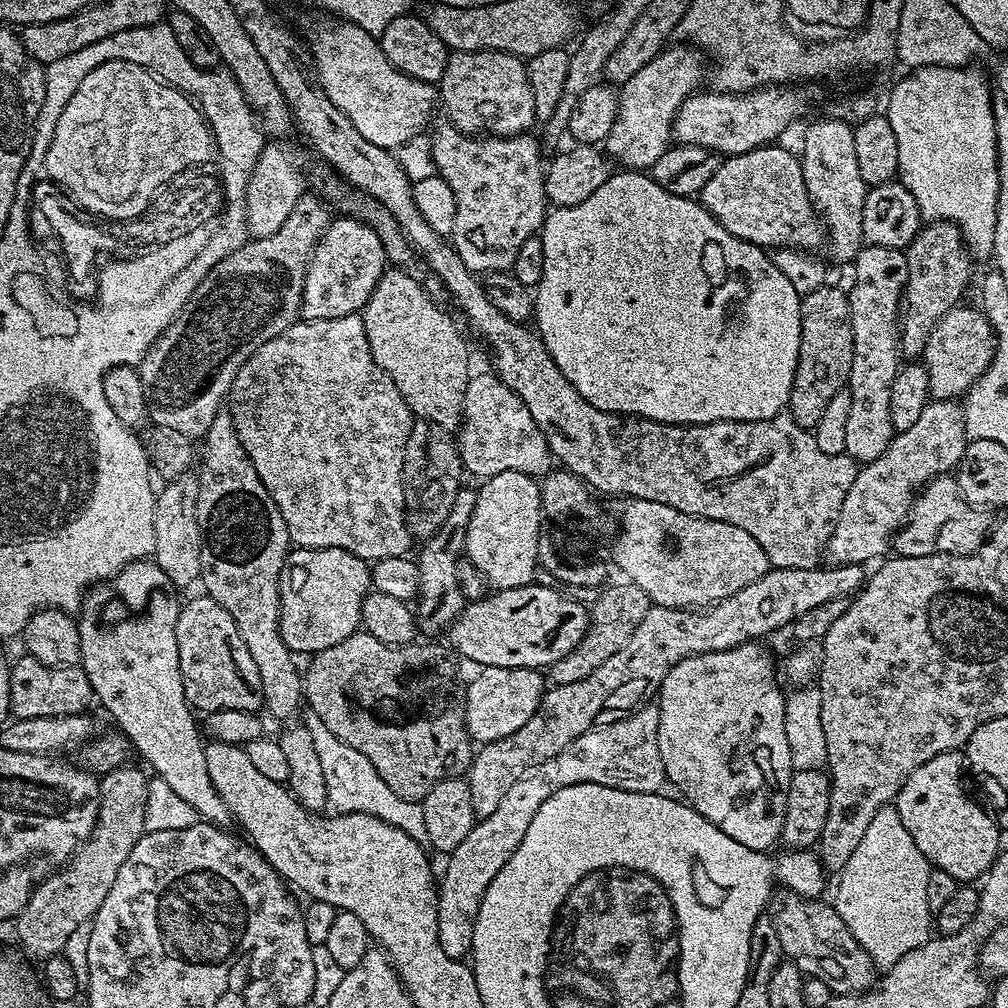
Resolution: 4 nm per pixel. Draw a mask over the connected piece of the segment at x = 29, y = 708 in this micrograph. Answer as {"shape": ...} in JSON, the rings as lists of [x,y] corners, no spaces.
{"shape":[[[21,655],[20,661],[11,665],[10,712],[15,719],[38,718],[39,716],[66,716],[87,713],[94,704],[90,678],[83,667],[55,668],[38,662],[30,655]]]}

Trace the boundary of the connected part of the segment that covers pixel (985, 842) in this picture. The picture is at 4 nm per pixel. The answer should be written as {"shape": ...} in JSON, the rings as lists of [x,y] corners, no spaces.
{"shape":[[[959,751],[943,752],[930,758],[930,762],[922,762],[922,766],[906,778],[902,790],[896,795],[894,806],[898,810],[898,818],[902,818],[902,826],[910,830],[914,846],[922,850],[933,868],[946,870],[946,874],[953,876],[957,882],[976,882],[987,873],[1002,851],[1002,829],[993,817],[991,820],[964,793],[960,785],[963,768],[966,764]]]}

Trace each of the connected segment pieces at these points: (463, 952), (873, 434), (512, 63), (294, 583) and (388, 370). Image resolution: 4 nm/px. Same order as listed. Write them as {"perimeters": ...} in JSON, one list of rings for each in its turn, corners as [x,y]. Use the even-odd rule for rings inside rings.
{"perimeters":[[[[648,702],[635,712],[612,718],[616,720],[609,724],[593,726],[586,734],[574,738],[562,754],[554,754],[554,758],[546,758],[546,762],[522,774],[522,778],[506,790],[494,814],[477,819],[470,834],[458,842],[455,850],[447,853],[448,865],[444,868],[444,877],[439,877],[436,897],[438,942],[442,942],[442,950],[447,956],[464,960],[471,953],[474,922],[478,918],[482,898],[490,882],[494,882],[498,870],[510,862],[514,850],[518,850],[522,838],[526,838],[526,830],[530,830],[530,822],[534,822],[538,806],[542,806],[550,794],[558,794],[558,790],[566,786],[579,784],[601,784],[638,794],[659,793],[663,789],[660,787],[665,787],[662,754],[658,750],[659,713],[659,707]]],[[[868,244],[856,256],[852,270],[852,288],[849,287],[847,293],[854,334],[854,362],[846,385],[850,394],[850,419],[846,421],[844,452],[857,462],[867,462],[881,456],[894,435],[890,422],[890,386],[894,386],[898,367],[901,329],[898,321],[908,281],[908,258],[901,249]]],[[[452,52],[438,82],[438,100],[459,132],[519,136],[537,123],[525,61],[508,52]]],[[[297,548],[289,551],[280,575],[280,633],[282,642],[294,654],[315,654],[330,646],[338,646],[361,627],[362,602],[372,588],[369,561],[358,558],[341,548]]],[[[388,270],[378,282],[374,294],[362,310],[364,333],[377,366],[392,379],[402,394],[413,417],[430,420],[440,428],[455,433],[460,426],[464,409],[464,395],[470,369],[468,369],[468,344],[456,324],[428,297],[428,292],[412,277],[408,270]]]]}

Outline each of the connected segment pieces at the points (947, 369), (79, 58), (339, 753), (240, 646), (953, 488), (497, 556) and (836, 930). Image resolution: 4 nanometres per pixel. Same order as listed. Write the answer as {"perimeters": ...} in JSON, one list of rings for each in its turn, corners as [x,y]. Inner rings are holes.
{"perimeters":[[[[964,307],[950,309],[934,326],[926,342],[922,363],[926,378],[930,380],[928,394],[932,400],[956,400],[963,397],[990,366],[995,353],[996,336],[991,322],[982,311]]],[[[161,22],[152,25],[151,28],[122,30],[118,34],[107,36],[90,46],[86,46],[86,50],[78,50],[75,54],[67,55],[66,58],[47,65],[45,69],[46,98],[43,100],[42,110],[39,111],[39,118],[36,119],[31,153],[28,155],[23,168],[25,172],[28,172],[29,186],[33,186],[36,177],[41,173],[43,159],[46,158],[44,150],[46,145],[49,144],[53,124],[57,121],[62,107],[75,93],[78,82],[81,82],[86,73],[89,70],[96,69],[105,60],[129,60],[138,66],[151,70],[165,84],[172,85],[182,93],[191,94],[195,103],[201,109],[206,110],[206,119],[211,127],[216,144],[224,144],[224,148],[228,148],[228,144],[232,144],[232,148],[236,148],[236,144],[240,144],[240,148],[248,148],[248,152],[252,152],[252,160],[255,164],[261,154],[266,151],[266,144],[264,144],[266,136],[260,127],[260,121],[254,118],[253,112],[228,112],[228,116],[224,116],[224,112],[216,112],[216,108],[224,108],[224,104],[228,104],[228,96],[224,96],[224,92],[236,92],[239,88],[238,82],[232,77],[231,72],[223,66],[217,67],[215,70],[194,66],[190,62],[190,58],[186,58],[186,53],[182,50],[182,47],[178,46],[178,41],[169,25]],[[243,124],[248,124],[248,132],[243,132],[240,129]]],[[[309,715],[307,719],[306,727],[312,731],[318,762],[322,762],[322,774],[326,778],[329,805],[340,814],[365,812],[371,816],[377,816],[398,826],[398,830],[410,834],[410,838],[421,842],[426,841],[426,822],[422,822],[420,804],[415,800],[398,798],[398,794],[394,794],[394,790],[390,790],[390,786],[386,786],[386,782],[382,782],[382,778],[378,774],[378,770],[374,770],[370,758],[366,758],[366,754],[354,750],[354,746],[346,746],[346,742],[334,738],[334,734],[330,734],[330,730],[326,730],[322,718]]],[[[199,595],[181,607],[176,627],[178,662],[189,705],[201,708],[204,714],[218,710],[259,713],[264,702],[262,678],[258,678],[258,666],[254,666],[246,642],[242,642],[234,618],[212,596]]],[[[955,475],[936,476],[913,499],[908,519],[894,537],[895,555],[922,558],[935,552],[955,556],[970,554],[988,539],[988,516],[985,509],[964,501]]],[[[514,470],[494,474],[479,485],[470,526],[462,548],[466,558],[493,589],[533,583],[538,571],[538,538],[542,531],[540,485],[537,477]]],[[[785,888],[773,891],[772,897],[768,902],[766,914],[774,924],[774,930],[777,931],[781,953],[791,962],[798,966],[800,972],[807,977],[822,977],[831,985],[833,993],[837,995],[855,994],[870,988],[876,980],[876,965],[866,950],[864,950],[857,939],[850,934],[849,928],[835,907],[831,904],[822,903],[821,899],[798,895]]]]}

